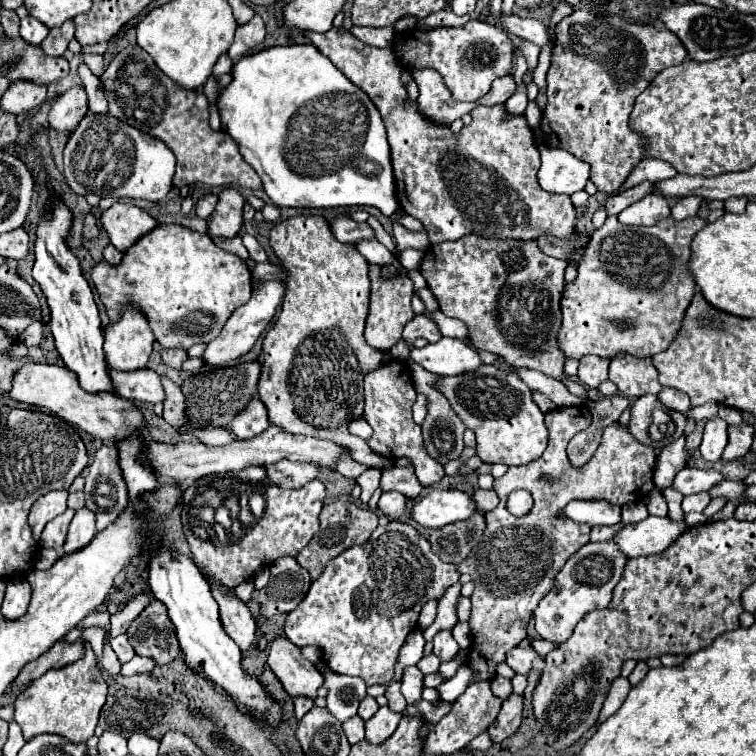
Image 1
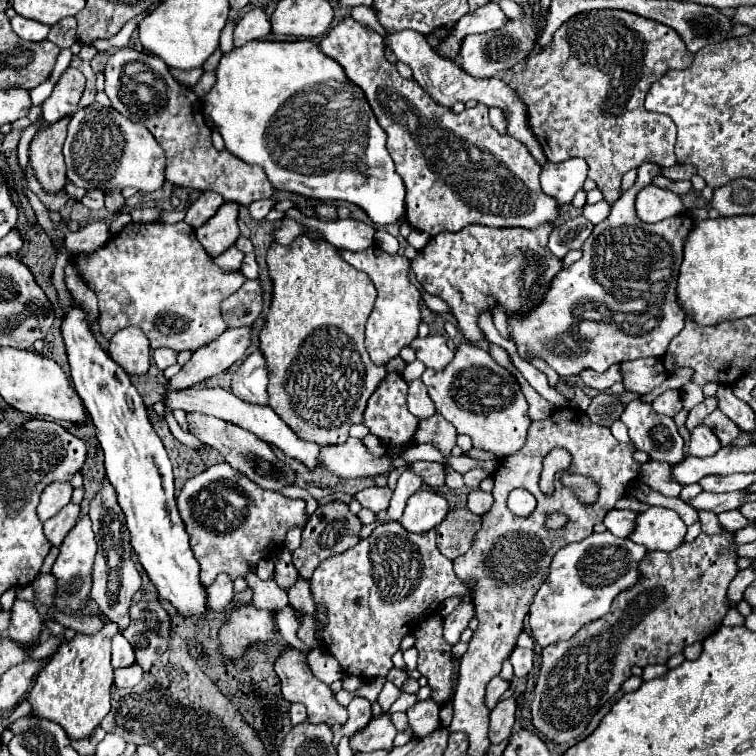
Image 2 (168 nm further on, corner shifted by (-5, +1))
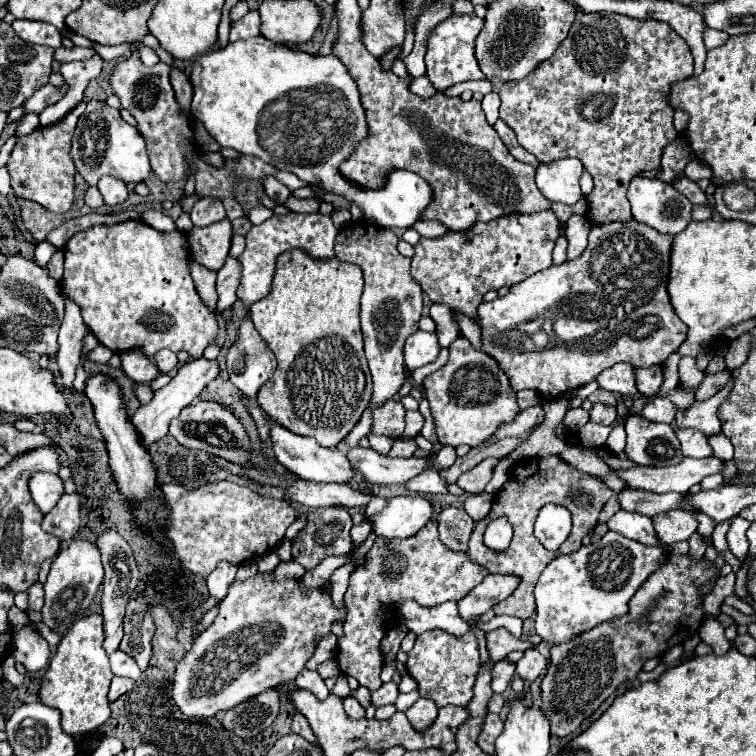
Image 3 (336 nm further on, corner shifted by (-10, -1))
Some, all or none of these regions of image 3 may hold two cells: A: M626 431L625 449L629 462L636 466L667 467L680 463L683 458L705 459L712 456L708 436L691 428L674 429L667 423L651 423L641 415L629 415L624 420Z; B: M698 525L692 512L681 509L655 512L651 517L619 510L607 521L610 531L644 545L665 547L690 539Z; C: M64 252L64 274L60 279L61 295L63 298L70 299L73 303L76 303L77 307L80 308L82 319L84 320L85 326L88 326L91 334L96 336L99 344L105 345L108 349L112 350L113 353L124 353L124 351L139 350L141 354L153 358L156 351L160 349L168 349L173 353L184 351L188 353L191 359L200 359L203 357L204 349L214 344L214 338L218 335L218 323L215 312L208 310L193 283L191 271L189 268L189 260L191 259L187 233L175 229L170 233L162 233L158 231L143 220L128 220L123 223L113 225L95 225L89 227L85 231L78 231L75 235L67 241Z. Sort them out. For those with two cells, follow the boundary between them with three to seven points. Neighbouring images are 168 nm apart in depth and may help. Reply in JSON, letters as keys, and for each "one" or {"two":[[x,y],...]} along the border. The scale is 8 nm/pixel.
{"A":{"two":[[674,429],[675,437],[684,457]]},"B":{"two":[[651,517],[656,537],[663,545]]},"C":"one"}

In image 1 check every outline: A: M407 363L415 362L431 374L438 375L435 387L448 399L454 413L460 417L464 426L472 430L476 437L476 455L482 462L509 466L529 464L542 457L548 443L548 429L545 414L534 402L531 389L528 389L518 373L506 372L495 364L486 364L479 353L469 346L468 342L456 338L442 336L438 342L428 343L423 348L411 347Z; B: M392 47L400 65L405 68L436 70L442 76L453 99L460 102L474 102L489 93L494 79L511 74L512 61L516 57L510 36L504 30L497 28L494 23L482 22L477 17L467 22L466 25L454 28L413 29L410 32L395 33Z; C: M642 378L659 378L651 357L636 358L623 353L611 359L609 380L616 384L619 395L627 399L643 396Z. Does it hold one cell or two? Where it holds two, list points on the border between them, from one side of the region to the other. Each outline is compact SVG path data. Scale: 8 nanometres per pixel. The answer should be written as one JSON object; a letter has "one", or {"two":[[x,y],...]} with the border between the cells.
{"A":{"two":[[483,363],[468,372],[438,377]]},"B":"one","C":"one"}

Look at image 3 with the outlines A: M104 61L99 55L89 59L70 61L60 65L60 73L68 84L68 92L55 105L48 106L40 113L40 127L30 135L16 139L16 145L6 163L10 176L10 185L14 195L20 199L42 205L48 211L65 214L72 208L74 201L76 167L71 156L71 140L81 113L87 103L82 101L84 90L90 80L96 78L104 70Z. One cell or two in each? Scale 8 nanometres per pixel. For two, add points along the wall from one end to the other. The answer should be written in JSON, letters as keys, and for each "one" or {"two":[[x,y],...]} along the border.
{"A":{"two":[[82,101],[56,122],[40,126]]}}

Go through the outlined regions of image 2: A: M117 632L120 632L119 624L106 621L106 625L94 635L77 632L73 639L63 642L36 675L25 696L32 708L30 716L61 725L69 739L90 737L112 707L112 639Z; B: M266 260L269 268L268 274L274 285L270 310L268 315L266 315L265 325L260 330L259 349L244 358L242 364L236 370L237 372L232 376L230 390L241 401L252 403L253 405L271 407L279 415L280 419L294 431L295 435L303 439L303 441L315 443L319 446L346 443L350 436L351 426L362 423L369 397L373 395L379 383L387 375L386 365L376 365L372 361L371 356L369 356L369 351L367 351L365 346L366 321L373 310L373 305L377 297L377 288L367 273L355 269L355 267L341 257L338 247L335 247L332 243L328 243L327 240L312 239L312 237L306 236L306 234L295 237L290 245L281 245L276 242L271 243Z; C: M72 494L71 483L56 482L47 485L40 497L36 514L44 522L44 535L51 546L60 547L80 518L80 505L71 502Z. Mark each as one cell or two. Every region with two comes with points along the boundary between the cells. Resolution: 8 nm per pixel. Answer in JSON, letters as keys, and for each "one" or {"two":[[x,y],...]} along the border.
{"A":"one","B":{"two":[[258,349],[265,361],[267,370],[266,391],[268,393],[269,405]]},"C":{"two":[[70,502],[56,512],[43,521]]}}

